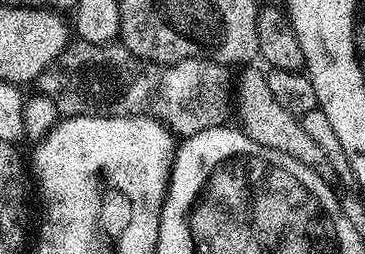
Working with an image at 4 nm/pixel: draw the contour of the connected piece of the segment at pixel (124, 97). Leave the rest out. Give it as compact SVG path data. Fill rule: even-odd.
M80 40L70 41L63 53L61 53L42 74L37 77L35 86L38 91L47 96L51 96L52 102L55 103L58 115L66 118L74 118L80 114L86 114L92 118L134 118L135 116L143 116L144 118L153 118L157 122L164 124L174 135L181 138L190 138L193 134L203 132L207 128L219 128L226 125L235 114L235 78L231 73L230 67L222 66L220 62L212 62L210 58L188 58L187 60L179 60L178 62L148 62L139 56L135 56L127 49L126 46L117 42L104 42L103 44L91 44Z

